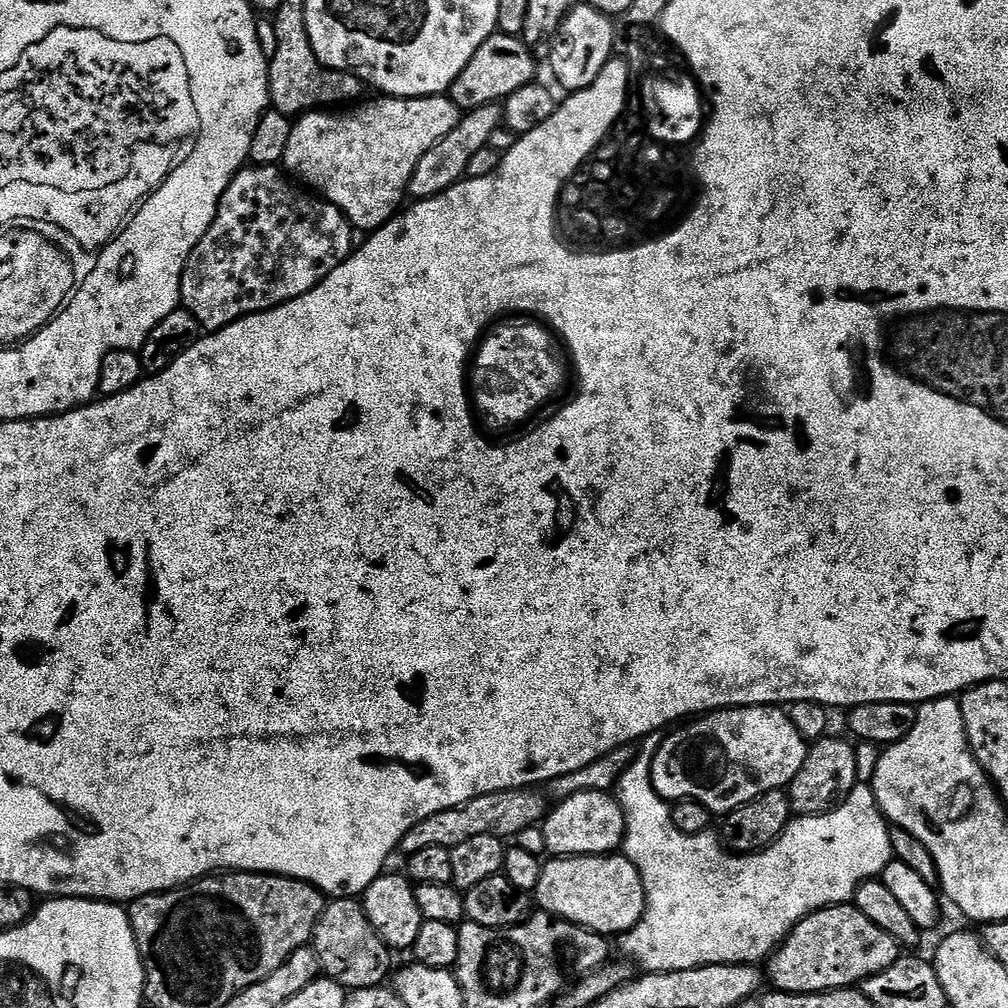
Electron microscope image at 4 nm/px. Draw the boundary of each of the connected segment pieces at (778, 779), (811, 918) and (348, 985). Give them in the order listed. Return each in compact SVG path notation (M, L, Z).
M780 706L722 708L719 712L701 715L687 726L672 731L667 733L669 736L665 735L661 739L659 750L652 755L650 779L654 790L666 801L693 800L706 806L713 814L730 813L762 794L787 789L794 774L802 770L802 762L806 762L810 747L809 741L796 733L787 711Z
M851 903L834 904L810 914L794 926L784 943L772 953L766 964L766 976L771 987L778 992L829 992L831 988L850 988L866 978L886 970L902 955L901 945L896 943L886 930L874 926L866 914L862 914Z
M336 898L325 907L324 913L321 914L320 920L316 924L314 947L320 959L323 975L343 986L345 990L379 988L387 981L386 976L391 975L390 950L381 942L374 928L370 926L364 913L364 905L359 899Z

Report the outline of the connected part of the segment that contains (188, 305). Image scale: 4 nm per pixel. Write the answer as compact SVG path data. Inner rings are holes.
M245 166L241 168L240 171L237 172L236 177L232 179L230 186L226 190L226 194L222 194L214 222L210 226L210 230L206 230L206 234L202 234L198 246L194 246L194 250L190 254L190 258L184 267L182 282L180 283L180 302L183 311L189 312L189 314L199 322L201 329L207 330L208 332L217 332L218 329L230 326L242 318L253 316L259 312L269 312L272 308L282 306L286 302L290 302L294 298L306 294L310 290L314 290L314 286L321 284L347 256L352 255L354 251L354 243L352 244L354 229L352 225L349 224L348 217L345 216L340 209L329 204L327 200L317 198L307 191L304 191L305 193L299 192L295 186L297 187L279 167Z

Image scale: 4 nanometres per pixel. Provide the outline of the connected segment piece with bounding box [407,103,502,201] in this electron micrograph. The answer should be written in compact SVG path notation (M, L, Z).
M499 103L465 111L460 117L458 126L454 126L454 130L450 134L446 134L446 138L442 138L442 142L438 142L433 148L426 150L426 154L422 154L422 162L418 162L418 166L414 166L414 174L408 183L407 195L413 201L428 200L460 183L468 175L470 158L474 158L474 154L478 154L478 150L488 147L490 134L494 134L494 130L501 127L501 124L502 108Z

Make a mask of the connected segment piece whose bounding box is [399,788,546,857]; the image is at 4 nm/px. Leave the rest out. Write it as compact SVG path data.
M517 788L515 792L495 792L474 798L470 803L460 808L442 810L414 826L404 836L399 851L405 857L418 854L420 850L427 850L430 846L456 848L467 839L479 835L492 835L501 838L515 838L522 830L539 825L545 819L546 807L539 791L532 788Z

